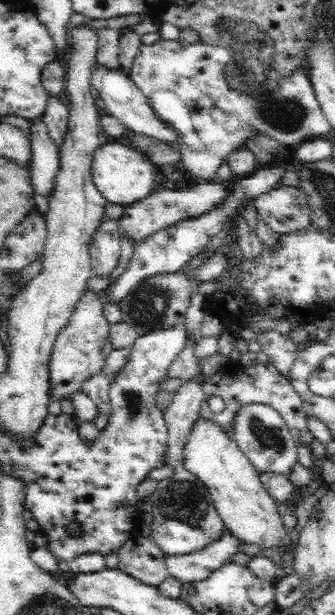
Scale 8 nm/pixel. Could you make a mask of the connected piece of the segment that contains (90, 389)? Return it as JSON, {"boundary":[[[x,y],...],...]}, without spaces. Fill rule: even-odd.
{"boundary":[[[97,373],[89,376],[87,380],[83,380],[77,388],[77,392],[81,393],[83,396],[88,397],[97,404],[99,409],[99,414],[95,418],[94,426],[103,432],[107,426],[109,426],[109,420],[112,413],[110,405],[110,384],[112,382],[103,374]]]}

